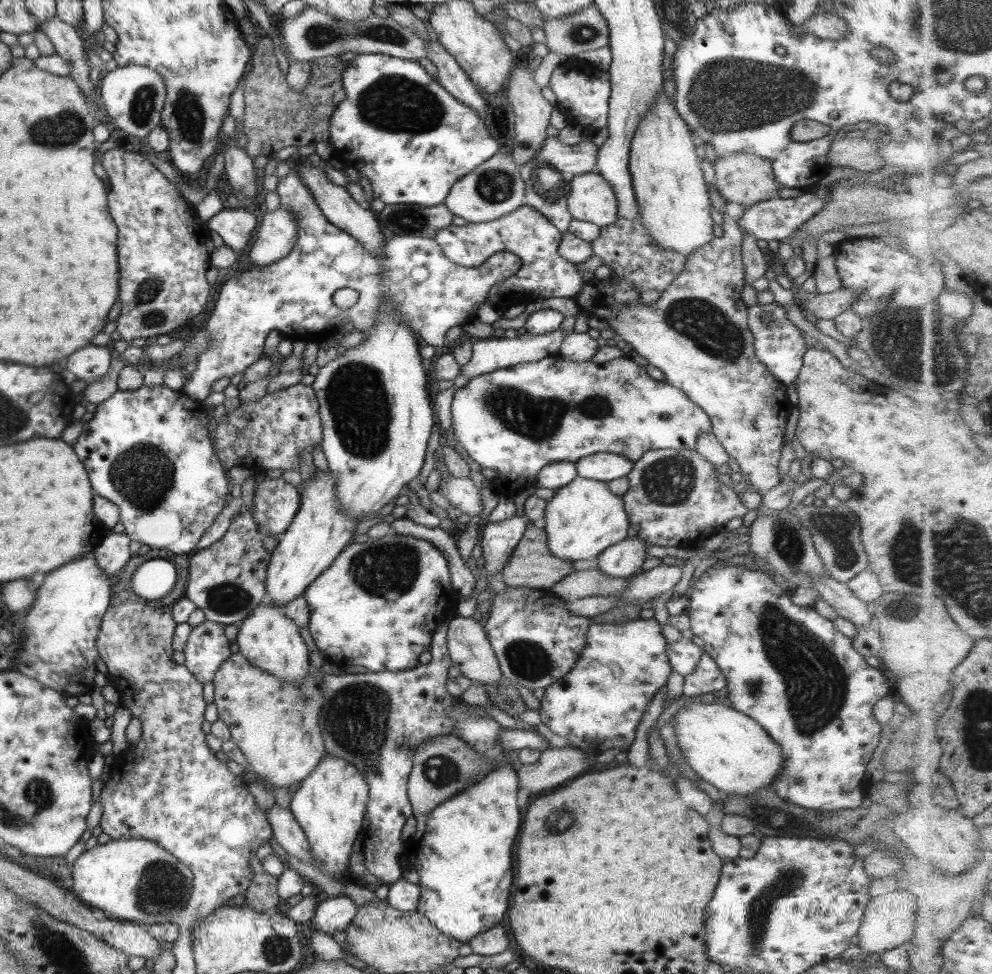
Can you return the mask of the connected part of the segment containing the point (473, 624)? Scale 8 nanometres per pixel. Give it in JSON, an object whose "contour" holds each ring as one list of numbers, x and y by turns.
{"contour":[[460,615,453,617,449,620,446,642,454,668,458,668,466,678,476,684,500,684,500,680,504,680,498,659,480,621]]}

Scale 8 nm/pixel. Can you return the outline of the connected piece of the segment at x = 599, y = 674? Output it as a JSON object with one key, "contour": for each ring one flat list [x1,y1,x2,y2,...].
{"contour":[[638,618,636,620,627,621,627,624,620,625,614,623,591,623,588,627,588,631,586,631,586,647,584,647,582,655,579,656,574,668,572,668,564,678,557,680,554,684,550,684,550,686,545,688,544,696,540,700,541,707,539,713,541,722,546,724,554,734,558,734,561,740,563,738,570,740,570,747,590,752,593,755,602,754,602,752,606,752,606,750,610,750,610,748,620,748,620,752,622,752,622,750,628,752,629,748,625,746,634,742,634,738,636,738,636,727,640,724,642,716,646,714,648,702,652,700,653,696,660,690,660,688,662,688,662,686,667,685,669,676,672,673,672,667,667,655,667,645,666,639,664,638,664,635,662,635,661,626,654,618]]}

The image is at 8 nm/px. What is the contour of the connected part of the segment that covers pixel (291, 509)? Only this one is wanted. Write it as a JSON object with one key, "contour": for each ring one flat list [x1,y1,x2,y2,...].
{"contour":[[282,476,279,478,265,477,258,486,255,486,255,493,252,505,252,516,258,531,262,536,273,535,280,537,281,534,290,526,290,522,294,520,298,506,300,504,300,491,298,487,288,484]]}

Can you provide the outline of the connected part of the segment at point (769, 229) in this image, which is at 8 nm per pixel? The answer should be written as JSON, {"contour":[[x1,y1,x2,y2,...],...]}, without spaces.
{"contour":[[830,190,824,196,818,196,816,192,804,193,798,197,772,198,760,201,744,210,742,218,737,218,740,230,743,233,750,233,756,240,778,240,784,241,791,238,792,234,800,228,807,220,811,220,814,215,823,213,824,205,832,197]]}

